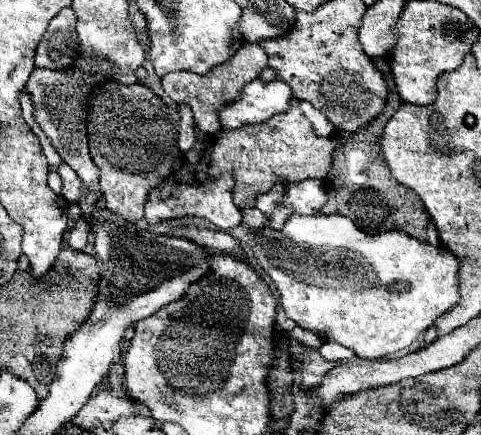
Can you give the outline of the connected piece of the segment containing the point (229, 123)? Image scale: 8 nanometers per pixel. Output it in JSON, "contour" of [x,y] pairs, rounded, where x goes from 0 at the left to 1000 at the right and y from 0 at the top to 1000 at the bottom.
{"contour":[[[541,179],[516,189],[499,225],[457,257],[462,294],[499,294],[507,285],[549,280],[578,257],[595,257],[603,234],[603,202],[590,189],[545,189]]]}

